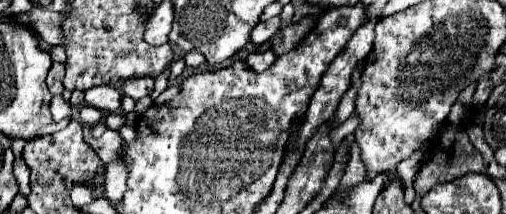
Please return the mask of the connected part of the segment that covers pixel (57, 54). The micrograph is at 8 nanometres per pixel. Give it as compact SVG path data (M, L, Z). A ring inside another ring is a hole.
M39 42L39 48L47 50L47 54L51 54L51 60L53 62L61 62L65 65L66 54L63 46L51 46L51 44L47 44L47 42Z

